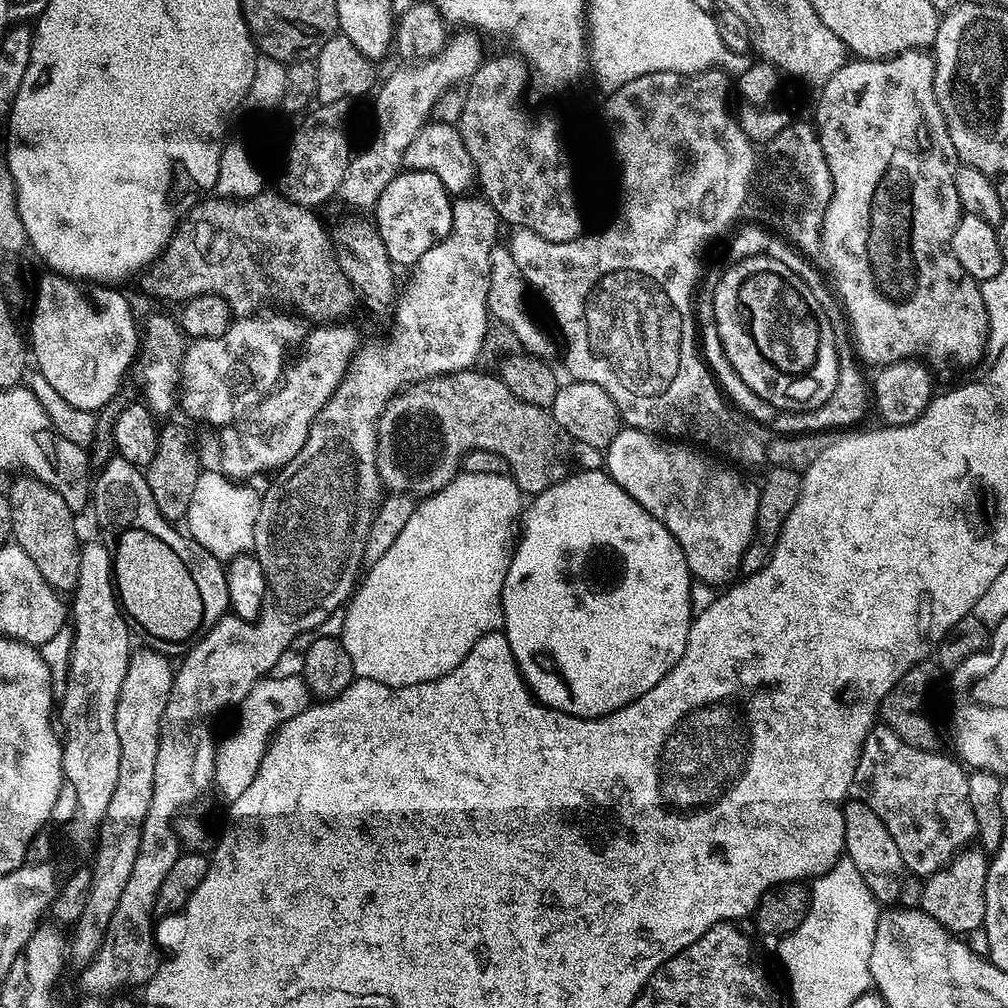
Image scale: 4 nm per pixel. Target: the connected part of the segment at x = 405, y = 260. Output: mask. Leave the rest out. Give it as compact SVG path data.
M401 170L388 183L386 190L382 190L374 205L374 223L386 246L389 261L393 265L415 266L426 250L442 242L452 229L453 203L444 183L432 172Z

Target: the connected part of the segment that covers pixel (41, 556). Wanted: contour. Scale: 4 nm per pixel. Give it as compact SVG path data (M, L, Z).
M21 474L7 489L11 506L13 541L22 546L42 578L59 592L73 591L78 578L80 541L74 524L75 515L62 498L48 484L31 474Z

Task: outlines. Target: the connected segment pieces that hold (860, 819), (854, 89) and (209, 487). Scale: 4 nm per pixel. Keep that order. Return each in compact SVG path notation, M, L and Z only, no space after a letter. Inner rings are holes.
M849 799L844 807L844 851L847 859L854 862L854 866L864 876L866 886L872 891L872 897L881 905L888 906L900 899L900 882L905 871L902 854L898 854L898 846L894 846L894 838L890 838L890 830L860 800Z
M913 50L901 52L899 56L890 56L882 60L849 59L819 89L820 101L816 104L816 120L814 127L820 135L820 145L826 154L826 162L830 166L832 179L832 197L824 211L824 221L820 226L820 252L832 271L831 283L835 295L846 313L847 323L854 337L854 348L859 359L865 365L897 364L899 360L911 360L925 356L929 369L944 372L951 362L956 368L968 368L986 356L988 346L988 316L986 303L983 301L981 285L966 270L962 270L962 262L954 258L952 239L962 215L958 186L955 185L958 157L954 150L954 142L950 142L950 130L944 121L942 110L934 94L934 74L936 61L927 51Z
M213 470L213 472L201 471L198 482L194 485L194 495L190 497L190 506L186 517L187 535L200 543L214 558L220 561L229 562L235 556L253 551L254 522L258 522L261 493L255 492L251 488L252 486L248 482L235 482L219 470Z

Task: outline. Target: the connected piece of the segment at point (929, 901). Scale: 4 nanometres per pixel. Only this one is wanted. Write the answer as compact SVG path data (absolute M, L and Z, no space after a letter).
M972 846L957 852L944 867L924 880L920 908L930 914L930 918L937 920L947 932L965 934L964 932L972 932L975 928L976 931L983 929L986 914L984 887L989 863L989 857L979 847Z

